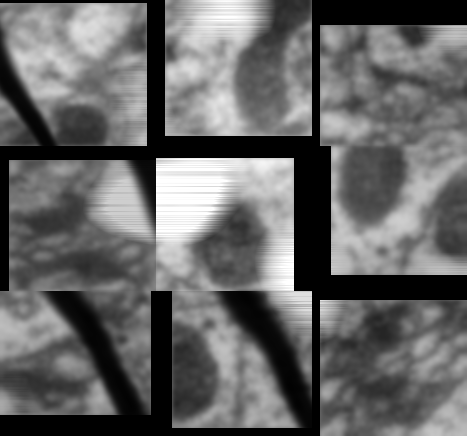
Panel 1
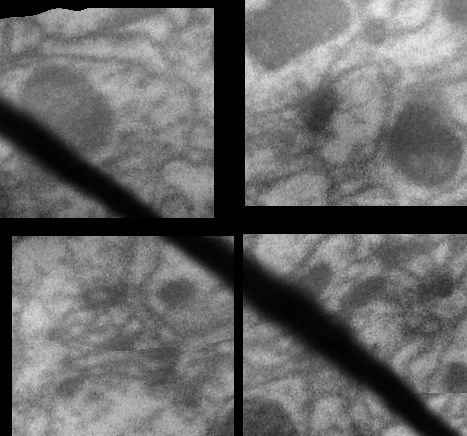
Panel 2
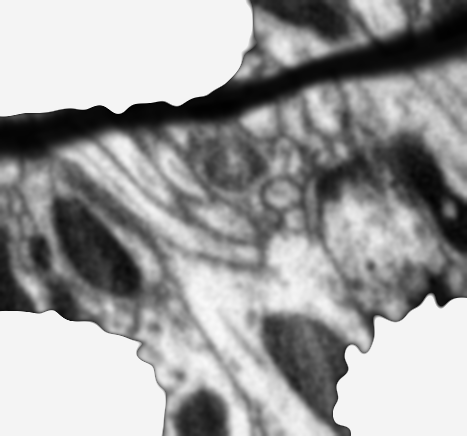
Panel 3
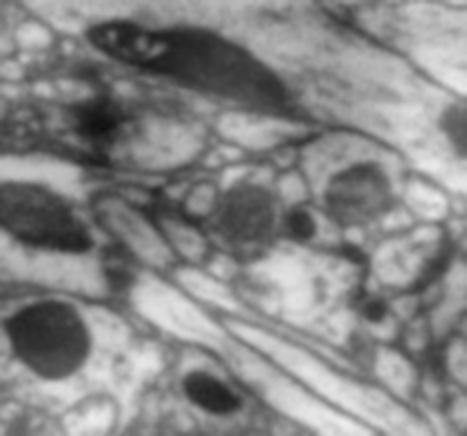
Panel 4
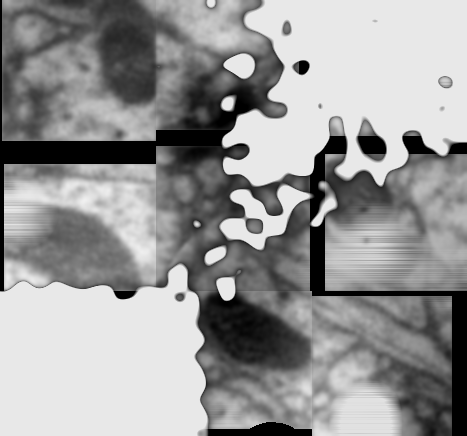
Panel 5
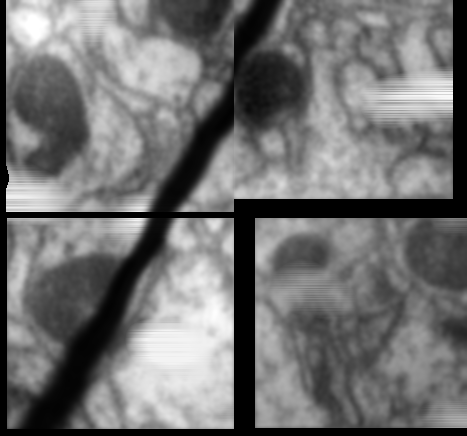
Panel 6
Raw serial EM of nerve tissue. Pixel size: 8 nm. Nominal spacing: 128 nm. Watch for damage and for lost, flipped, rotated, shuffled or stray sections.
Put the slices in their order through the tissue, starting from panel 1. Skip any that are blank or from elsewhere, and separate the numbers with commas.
1, 2, 6, 5, 3, 4

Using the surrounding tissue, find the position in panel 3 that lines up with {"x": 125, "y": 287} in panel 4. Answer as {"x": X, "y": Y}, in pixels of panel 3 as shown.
{"x": 223, "y": 308}

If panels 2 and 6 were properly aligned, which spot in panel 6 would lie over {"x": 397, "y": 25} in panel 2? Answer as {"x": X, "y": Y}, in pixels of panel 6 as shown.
{"x": 59, "y": 9}

